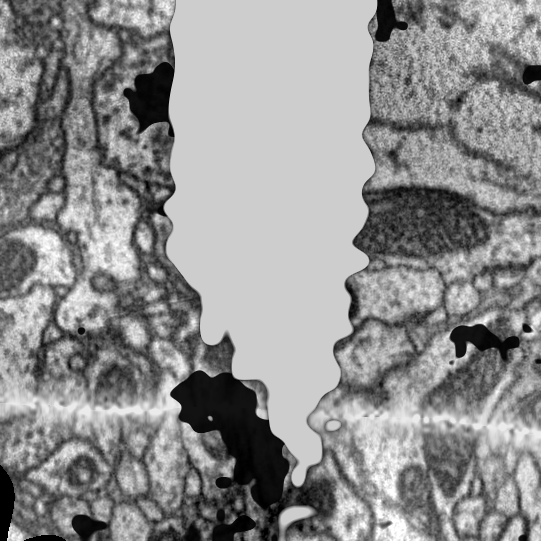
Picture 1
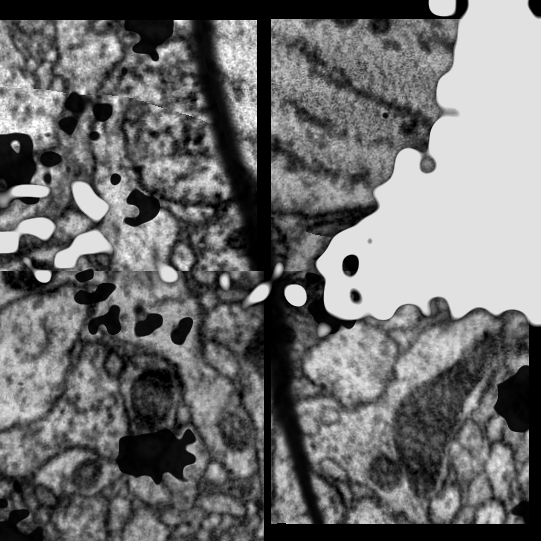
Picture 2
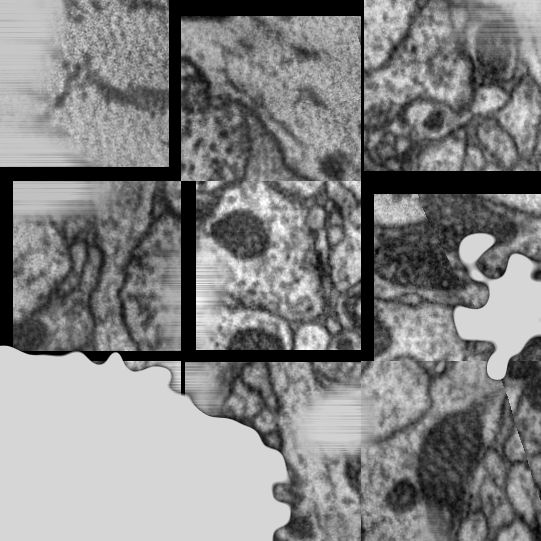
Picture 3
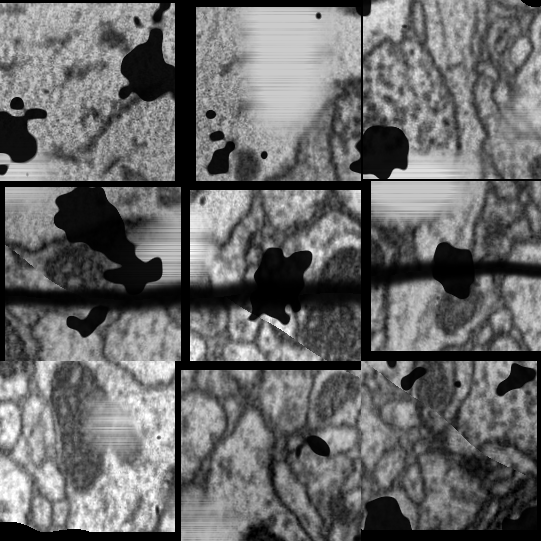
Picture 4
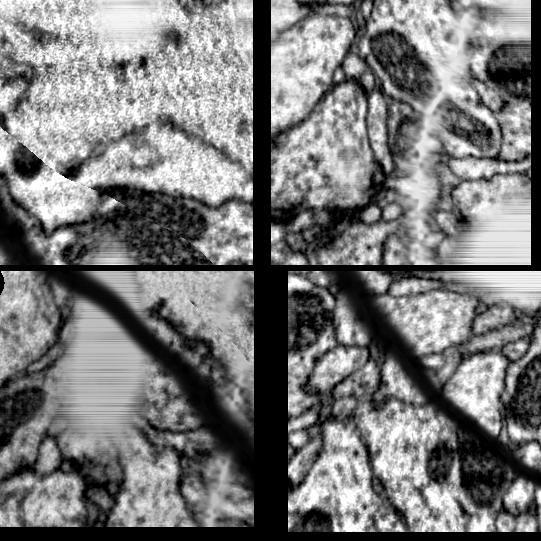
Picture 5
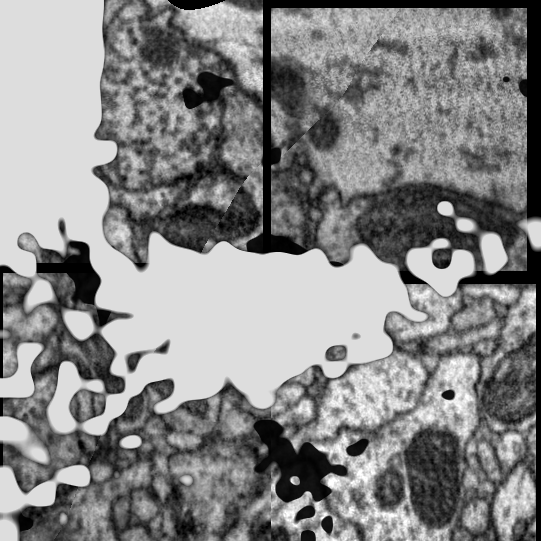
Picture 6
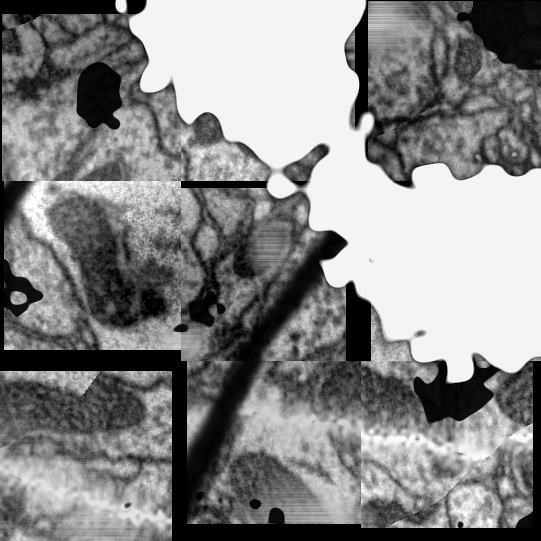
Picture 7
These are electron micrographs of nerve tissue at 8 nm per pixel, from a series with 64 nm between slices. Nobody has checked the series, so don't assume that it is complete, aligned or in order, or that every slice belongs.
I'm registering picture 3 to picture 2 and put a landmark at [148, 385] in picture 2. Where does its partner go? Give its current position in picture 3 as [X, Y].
[491, 33]

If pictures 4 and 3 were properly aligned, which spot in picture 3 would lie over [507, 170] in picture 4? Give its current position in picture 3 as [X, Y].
[71, 331]

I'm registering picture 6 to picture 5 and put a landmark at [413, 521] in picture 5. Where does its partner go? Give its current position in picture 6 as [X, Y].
[369, 540]

